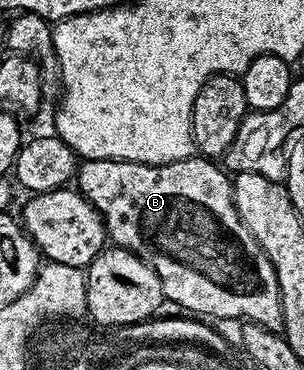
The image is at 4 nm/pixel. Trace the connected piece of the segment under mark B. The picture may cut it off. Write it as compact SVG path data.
M191 158L180 162L172 162L171 164L137 164L131 160L82 160L76 173L76 188L77 191L82 193L82 197L102 215L102 221L106 224L106 235L109 243L113 247L126 248L130 252L135 252L161 279L161 290L165 301L169 303L171 301L186 309L183 311L198 316L212 316L220 320L244 317L258 323L258 326L261 326L263 331L275 334L281 333L284 330L283 314L275 267L272 266L272 262L256 242L256 238L252 238L248 226L244 226L244 222L236 210L234 205L234 185L231 177L221 167L218 169L214 164L217 163L210 158Z

